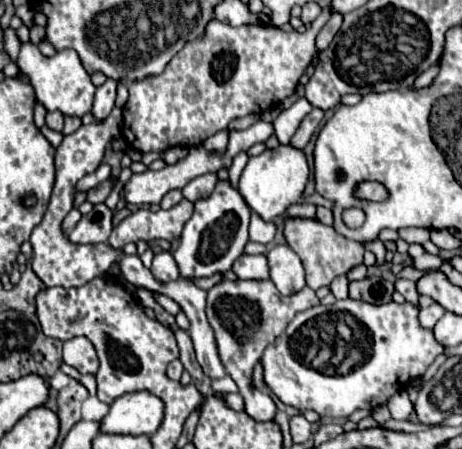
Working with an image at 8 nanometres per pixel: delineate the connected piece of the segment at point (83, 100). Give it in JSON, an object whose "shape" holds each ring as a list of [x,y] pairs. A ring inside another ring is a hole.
{"shape":[[[30,41],[24,43],[20,47],[16,65],[20,67],[22,73],[26,73],[34,85],[36,91],[36,99],[48,109],[48,111],[60,111],[62,115],[72,115],[72,117],[82,117],[92,109],[92,101],[94,101],[94,93],[96,87],[90,81],[90,75],[86,73],[86,69],[82,67],[80,59],[76,57],[74,51],[66,49],[56,53],[54,57],[44,57],[40,53],[40,49],[36,45],[32,45]]]}

